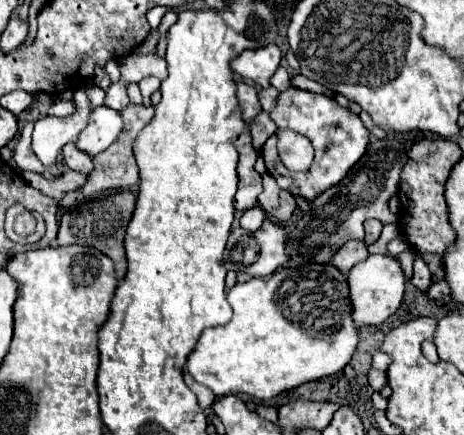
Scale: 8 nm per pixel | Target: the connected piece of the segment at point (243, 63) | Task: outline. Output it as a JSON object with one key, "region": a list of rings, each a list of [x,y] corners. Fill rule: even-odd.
{"region":[[[268,44],[268,46],[260,46],[256,50],[242,50],[232,62],[230,68],[242,76],[242,78],[250,78],[254,84],[268,88],[268,78],[276,72],[278,64],[280,64],[282,52],[276,44]]]}

